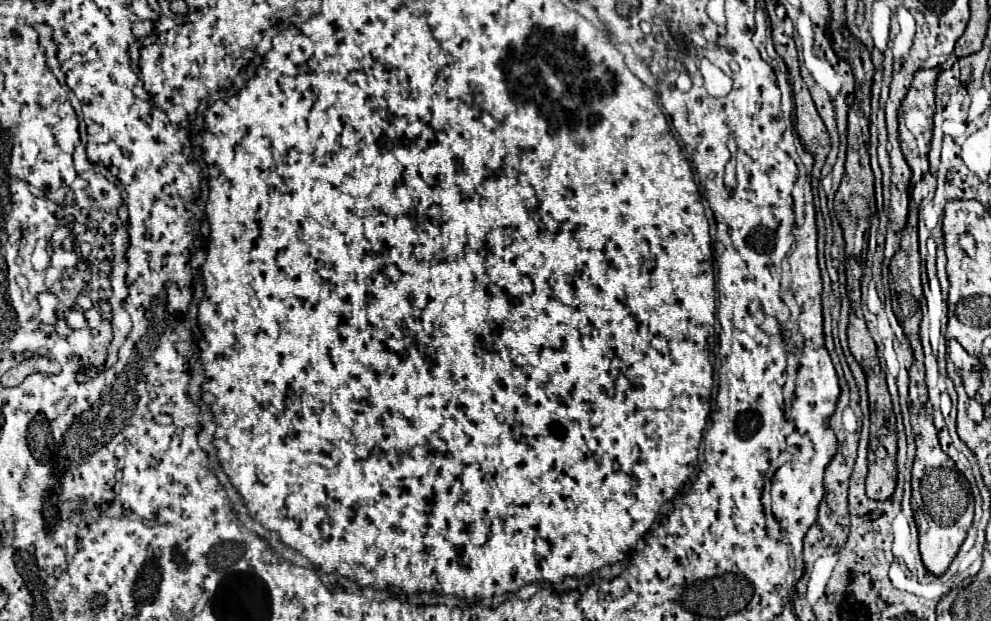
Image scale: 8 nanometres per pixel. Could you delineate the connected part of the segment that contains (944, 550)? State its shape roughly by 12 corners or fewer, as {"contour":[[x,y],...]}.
{"contour":[[920,324],[914,355],[910,422],[918,452],[912,510],[922,562],[942,576],[972,526],[966,476],[942,452],[924,382]]}

